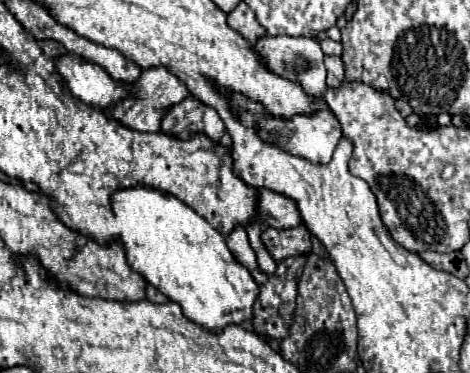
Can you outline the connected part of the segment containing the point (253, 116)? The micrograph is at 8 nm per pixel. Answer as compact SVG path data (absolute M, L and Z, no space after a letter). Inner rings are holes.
M230 91L226 97L228 97L228 103L230 103L230 109L238 115L238 121L240 121L244 127L254 127L254 129L258 131L258 137L260 137L264 143L276 145L276 147L280 147L282 151L290 153L290 155L308 159L308 161L312 161L312 163L320 163L320 165L330 163L332 153L334 153L336 145L338 145L340 139L342 139L340 123L338 123L336 115L334 115L330 109L318 109L318 111L314 111L314 113L310 113L310 115L294 115L294 117L290 117L290 119L282 119L282 117L268 115L266 109L262 107L262 103L258 103L258 101L254 101L254 99L248 99L248 97L240 95L240 93Z

